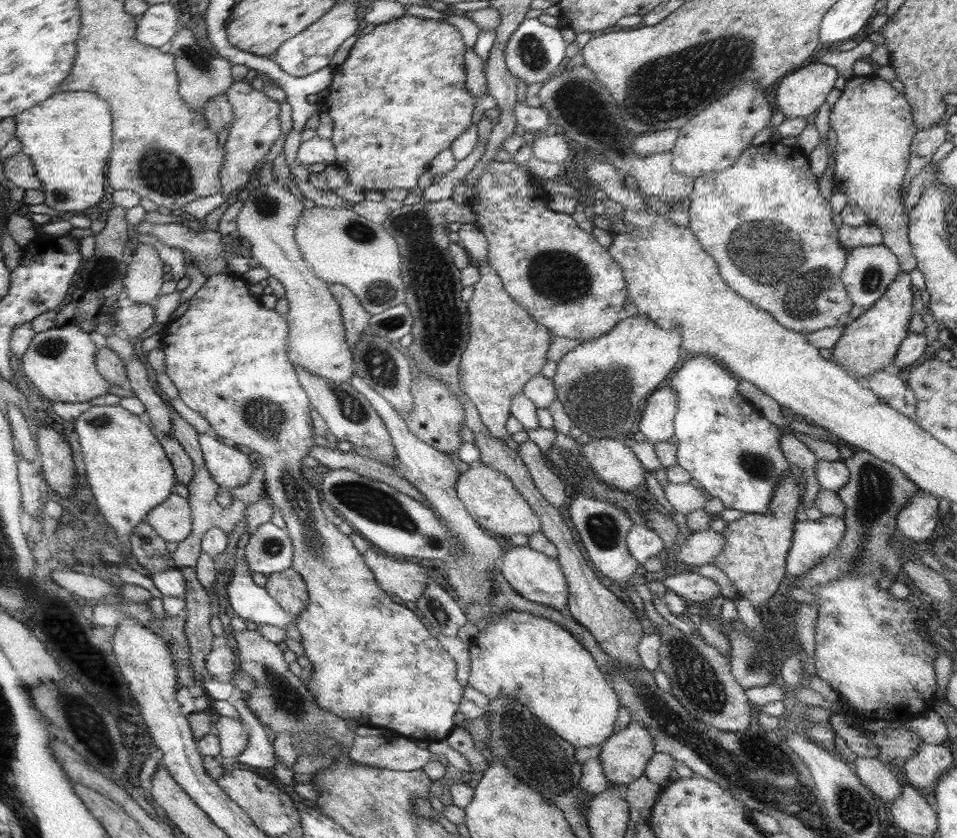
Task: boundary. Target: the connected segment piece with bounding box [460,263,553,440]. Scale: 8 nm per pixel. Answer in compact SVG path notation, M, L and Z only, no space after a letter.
M489 263L479 268L481 280L474 285L474 295L468 302L471 322L471 339L467 351L463 353L460 364L460 377L462 387L478 407L485 426L491 434L501 440L510 437L507 432L507 420L511 418L511 408L515 395L524 392L527 383L536 376L542 374L543 368L548 364L550 358L551 343L553 336L550 331L531 316L525 307L518 304L507 292L506 286L499 277L498 271Z

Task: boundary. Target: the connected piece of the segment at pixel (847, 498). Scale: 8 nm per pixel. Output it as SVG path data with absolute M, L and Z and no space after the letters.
M858 449L846 459L841 460L850 472L849 480L836 490L836 495L843 503L844 524L839 550L822 558L815 568L797 577L796 588L808 592L818 584L825 584L836 578L870 576L880 579L884 574L895 578L901 572L899 556L890 546L890 537L897 528L898 512L913 493L920 491L901 470L893 463L875 458L867 451Z

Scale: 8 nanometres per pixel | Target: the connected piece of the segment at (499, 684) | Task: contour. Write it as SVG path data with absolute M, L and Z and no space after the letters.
M516 610L508 611L503 613L496 619L485 619L487 620L484 631L477 634L475 641L471 643L471 654L472 654L472 671L470 676L470 686L479 692L485 694L490 701L499 698L500 696L508 696L522 702L535 716L547 724L547 726L561 738L571 743L573 747L593 747L597 745L603 746L607 743L608 738L611 738L615 734L615 722L617 722L617 716L619 716L620 698L618 691L611 685L609 676L599 666L590 650L586 649L579 642L578 638L575 638L571 631L561 626L557 622L553 622L550 618L543 618L542 616L535 616L530 612L517 612Z

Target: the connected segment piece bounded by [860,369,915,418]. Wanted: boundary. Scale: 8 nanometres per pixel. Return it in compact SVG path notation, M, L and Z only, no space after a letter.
M880 370L870 374L866 378L860 378L862 385L874 391L880 400L888 403L895 411L901 412L907 418L911 418L915 412L915 399L913 393L897 375L889 375Z

